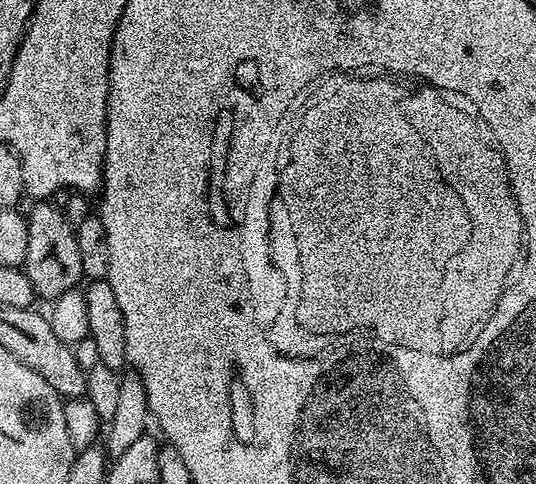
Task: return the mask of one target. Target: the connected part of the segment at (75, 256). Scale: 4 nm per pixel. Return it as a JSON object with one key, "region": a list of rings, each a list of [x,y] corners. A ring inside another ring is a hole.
{"region":[[[49,200],[35,201],[28,224],[28,252],[24,269],[39,299],[55,300],[83,281],[80,247],[76,244],[75,227],[70,226],[63,211]],[[79,282],[79,283],[78,283]]]}

